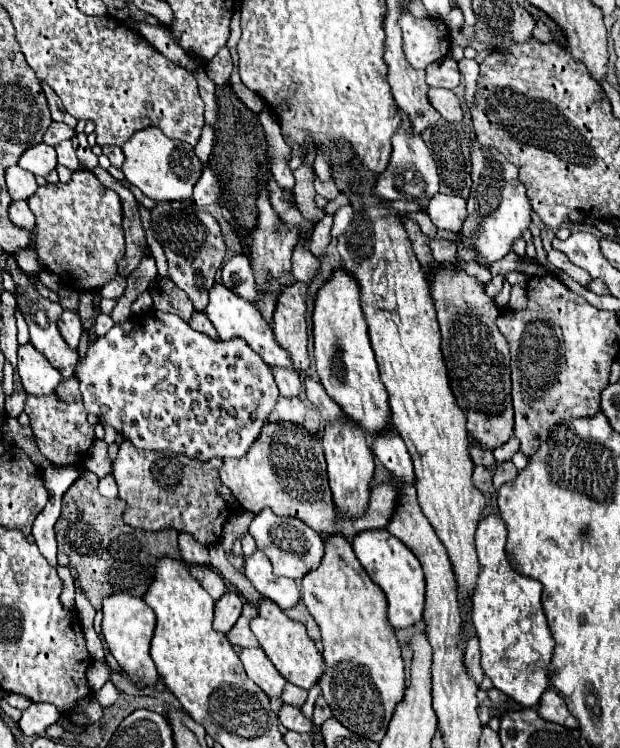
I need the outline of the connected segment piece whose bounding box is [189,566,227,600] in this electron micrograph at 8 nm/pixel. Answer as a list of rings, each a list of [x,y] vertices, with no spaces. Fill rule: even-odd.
[[[191,566],[189,570],[193,572],[193,578],[197,578],[201,582],[201,586],[211,594],[213,600],[219,600],[225,594],[227,586],[225,586],[225,580],[219,572],[215,572],[209,566]]]

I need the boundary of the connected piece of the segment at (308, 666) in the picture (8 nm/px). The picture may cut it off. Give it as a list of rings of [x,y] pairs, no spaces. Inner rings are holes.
[[[261,598],[257,604],[257,616],[251,620],[251,630],[259,640],[259,646],[265,650],[273,666],[285,676],[287,682],[301,686],[305,690],[311,688],[323,674],[323,656],[315,648],[315,642],[309,640],[305,626],[301,622],[291,620],[277,604],[273,604],[269,598]]]

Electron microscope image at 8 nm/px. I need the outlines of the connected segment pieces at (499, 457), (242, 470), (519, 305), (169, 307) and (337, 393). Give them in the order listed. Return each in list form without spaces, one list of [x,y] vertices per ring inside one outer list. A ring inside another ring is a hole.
[[[511,436],[503,446],[495,448],[495,460],[501,464],[505,460],[511,460],[511,456],[519,450],[519,440],[515,436]]]
[[[269,422],[259,440],[243,458],[223,460],[221,482],[233,492],[237,502],[253,514],[261,512],[263,508],[271,508],[279,516],[295,516],[303,520],[319,534],[341,532],[347,540],[363,530],[385,528],[397,500],[397,490],[393,484],[379,484],[369,490],[369,508],[365,510],[365,516],[359,516],[357,520],[337,520],[321,440],[303,426],[291,422]]]
[[[519,284],[512,285],[509,306],[511,310],[519,311],[527,307],[526,289]]]
[[[153,278],[149,284],[149,294],[153,298],[153,308],[161,312],[171,312],[189,322],[193,314],[193,304],[189,304],[189,298],[181,288],[177,288],[169,278]]]
[[[335,268],[329,280],[317,290],[313,308],[313,338],[315,338],[315,366],[319,380],[327,394],[341,406],[341,410],[357,420],[371,434],[381,432],[391,422],[387,390],[379,380],[375,352],[369,340],[365,314],[361,312],[357,278],[341,268]]]

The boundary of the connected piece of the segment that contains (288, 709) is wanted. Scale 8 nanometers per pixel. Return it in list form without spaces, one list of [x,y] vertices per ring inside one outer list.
[[[283,704],[279,710],[279,722],[293,732],[311,732],[311,722],[301,714],[299,708]]]

